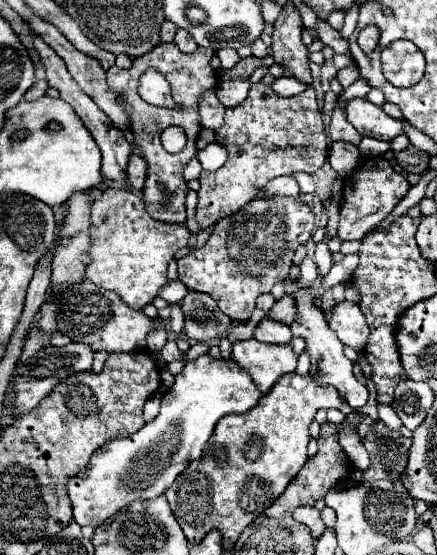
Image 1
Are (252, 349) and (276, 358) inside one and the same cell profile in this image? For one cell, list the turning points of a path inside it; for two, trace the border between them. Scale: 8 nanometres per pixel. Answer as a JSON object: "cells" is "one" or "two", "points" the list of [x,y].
{"cells":"one","points":[[255,357]]}

